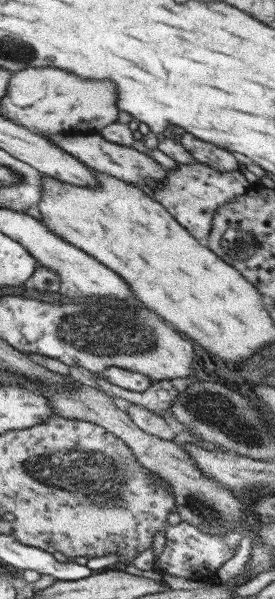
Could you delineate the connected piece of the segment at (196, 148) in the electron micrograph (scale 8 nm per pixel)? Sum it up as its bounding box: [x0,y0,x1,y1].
[178,133,241,173]

